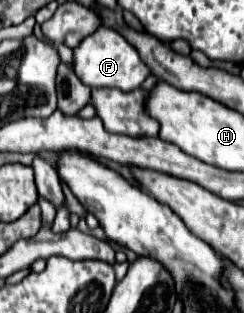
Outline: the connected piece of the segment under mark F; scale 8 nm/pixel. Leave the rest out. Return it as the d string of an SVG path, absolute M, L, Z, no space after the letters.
M100 26L94 34L86 36L78 48L74 48L74 70L90 88L120 88L122 92L140 88L146 76L152 74L138 56L138 50L126 38L122 38L120 32L106 26Z

